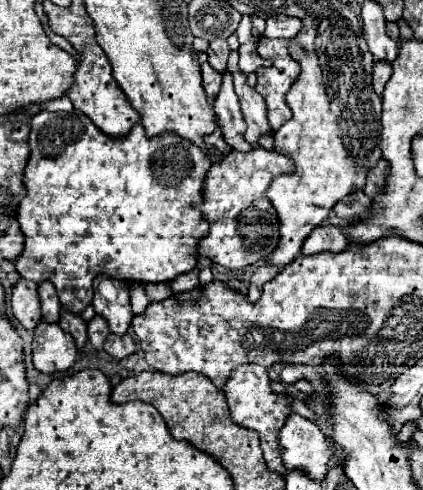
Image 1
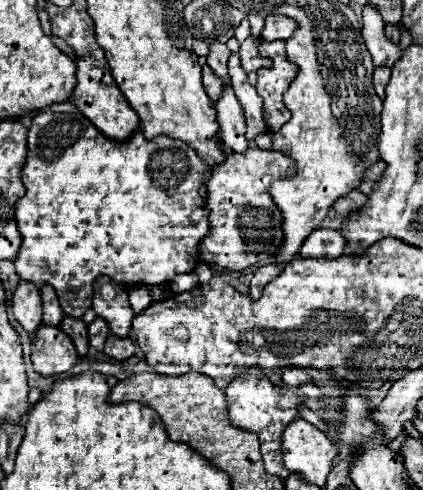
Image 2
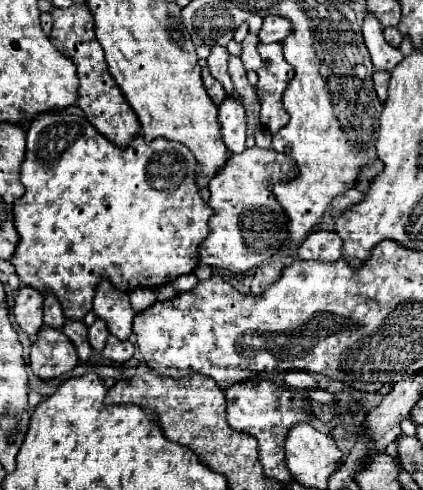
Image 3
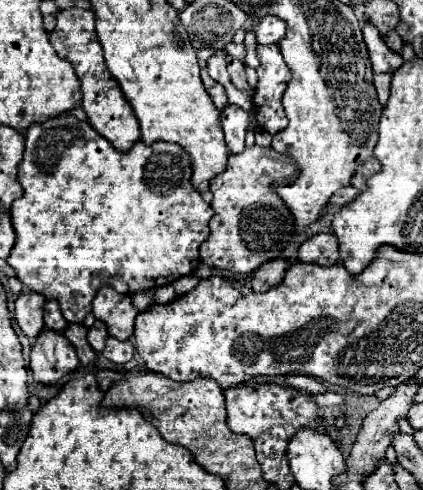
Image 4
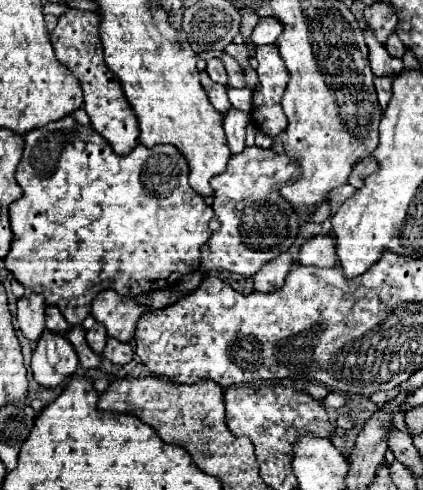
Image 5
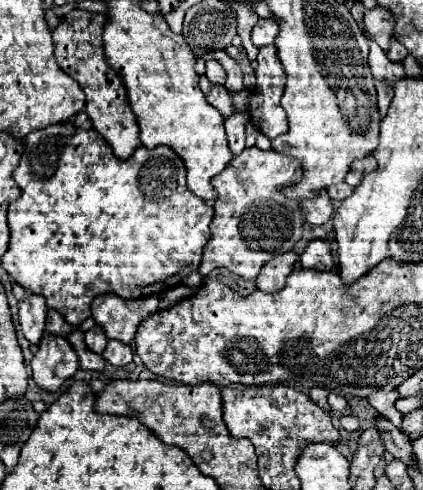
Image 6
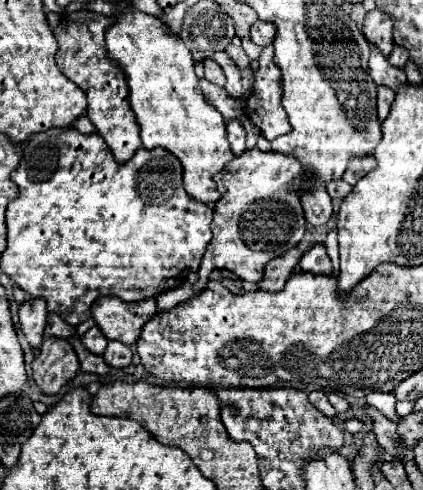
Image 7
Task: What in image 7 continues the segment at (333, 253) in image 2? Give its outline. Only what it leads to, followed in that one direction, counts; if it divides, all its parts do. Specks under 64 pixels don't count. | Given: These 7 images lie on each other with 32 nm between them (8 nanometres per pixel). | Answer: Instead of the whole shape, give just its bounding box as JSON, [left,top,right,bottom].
[300,244,332,276]

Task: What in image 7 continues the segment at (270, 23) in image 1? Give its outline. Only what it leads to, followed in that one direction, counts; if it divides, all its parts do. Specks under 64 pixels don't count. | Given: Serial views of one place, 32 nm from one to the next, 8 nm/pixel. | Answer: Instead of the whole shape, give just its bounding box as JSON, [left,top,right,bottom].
[250,20,276,46]

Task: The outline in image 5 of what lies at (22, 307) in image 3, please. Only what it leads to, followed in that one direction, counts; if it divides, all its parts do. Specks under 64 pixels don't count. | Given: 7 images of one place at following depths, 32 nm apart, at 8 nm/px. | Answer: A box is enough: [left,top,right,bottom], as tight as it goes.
[18,294,46,342]

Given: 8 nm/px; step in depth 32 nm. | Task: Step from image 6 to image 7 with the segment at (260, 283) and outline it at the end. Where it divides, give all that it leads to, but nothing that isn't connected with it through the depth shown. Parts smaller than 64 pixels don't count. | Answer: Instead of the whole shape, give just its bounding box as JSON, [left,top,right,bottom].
[258,248,304,292]

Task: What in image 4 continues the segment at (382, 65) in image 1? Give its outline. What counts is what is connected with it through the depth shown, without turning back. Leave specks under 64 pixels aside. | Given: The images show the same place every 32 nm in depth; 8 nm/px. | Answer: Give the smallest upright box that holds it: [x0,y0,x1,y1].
[374,74,390,106]

